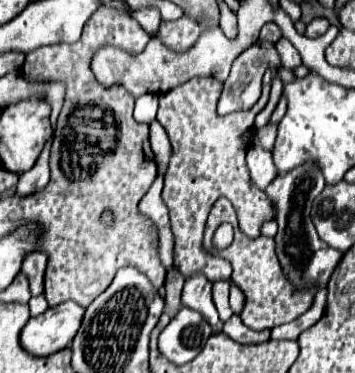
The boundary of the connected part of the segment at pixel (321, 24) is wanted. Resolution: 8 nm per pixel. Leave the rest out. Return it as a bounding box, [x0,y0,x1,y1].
[305,18,329,38]

